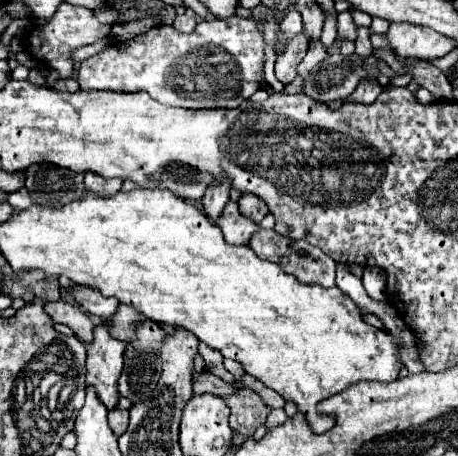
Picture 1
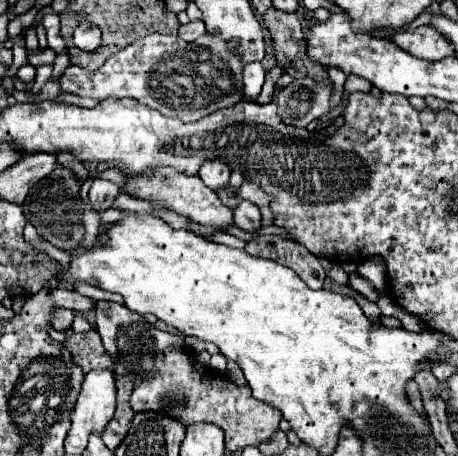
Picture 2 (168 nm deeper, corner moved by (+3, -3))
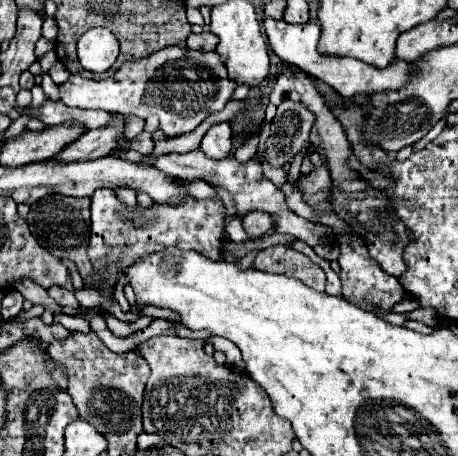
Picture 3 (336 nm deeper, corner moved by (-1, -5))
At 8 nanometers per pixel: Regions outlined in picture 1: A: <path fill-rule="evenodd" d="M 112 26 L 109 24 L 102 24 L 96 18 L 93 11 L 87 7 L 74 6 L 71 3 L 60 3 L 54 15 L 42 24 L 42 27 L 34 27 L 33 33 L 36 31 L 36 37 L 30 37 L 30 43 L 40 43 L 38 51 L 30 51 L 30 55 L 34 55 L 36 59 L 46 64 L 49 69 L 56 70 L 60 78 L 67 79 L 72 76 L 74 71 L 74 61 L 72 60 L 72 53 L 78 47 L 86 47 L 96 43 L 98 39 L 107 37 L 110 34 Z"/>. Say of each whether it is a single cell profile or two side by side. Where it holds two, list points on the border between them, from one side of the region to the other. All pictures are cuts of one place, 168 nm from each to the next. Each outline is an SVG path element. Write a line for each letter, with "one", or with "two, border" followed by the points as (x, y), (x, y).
A: one

